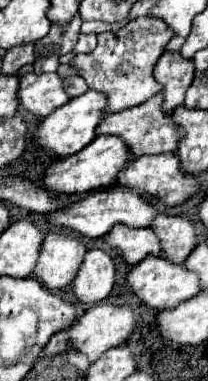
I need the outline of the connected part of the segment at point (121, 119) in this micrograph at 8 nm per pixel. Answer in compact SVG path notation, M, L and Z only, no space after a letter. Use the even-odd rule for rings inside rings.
M157 94L153 98L149 98L145 104L135 106L135 108L127 108L123 112L117 114L109 114L101 120L99 124L99 134L113 134L119 136L127 142L127 146L131 146L131 152L135 156L143 156L143 154L163 154L163 152L175 152L181 138L183 138L183 130L175 124L173 114L167 114L161 110L161 102L163 102L163 94Z

